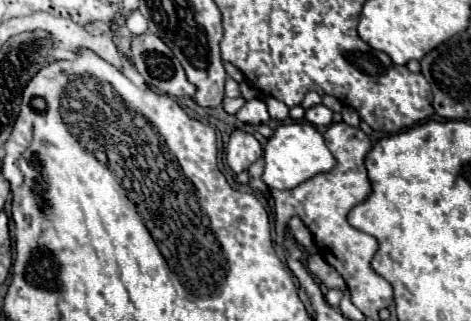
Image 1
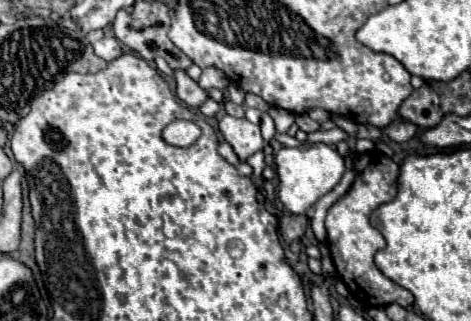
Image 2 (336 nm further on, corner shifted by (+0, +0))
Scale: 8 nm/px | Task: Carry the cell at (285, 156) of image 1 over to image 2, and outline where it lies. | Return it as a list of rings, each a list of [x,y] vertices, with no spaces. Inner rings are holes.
[[[304,143],[300,147],[282,147],[276,153],[276,173],[278,173],[278,199],[282,205],[294,213],[304,215],[322,195],[326,195],[344,175],[346,165],[338,151],[324,143]]]

